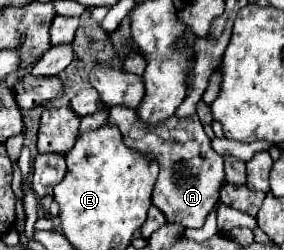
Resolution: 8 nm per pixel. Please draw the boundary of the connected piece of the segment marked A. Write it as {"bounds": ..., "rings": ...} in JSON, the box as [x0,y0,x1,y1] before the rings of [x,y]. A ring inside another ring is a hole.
{"bounds":[109,107,223,227],"rings":[[[111,107],[109,125],[115,125],[129,149],[153,155],[159,161],[159,177],[153,189],[153,205],[157,205],[167,221],[179,223],[181,227],[201,227],[207,213],[213,209],[219,199],[219,187],[223,183],[223,157],[217,155],[211,147],[209,137],[199,123],[199,117],[169,117],[157,127],[145,127],[133,109]]]}

